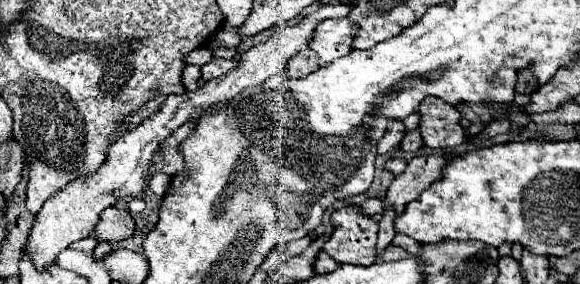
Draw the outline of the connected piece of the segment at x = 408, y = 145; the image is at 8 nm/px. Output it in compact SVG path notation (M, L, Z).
M412 130L412 132L406 132L402 142L400 142L400 148L404 152L414 152L418 148L422 148L422 138L420 138L420 132L418 130Z

